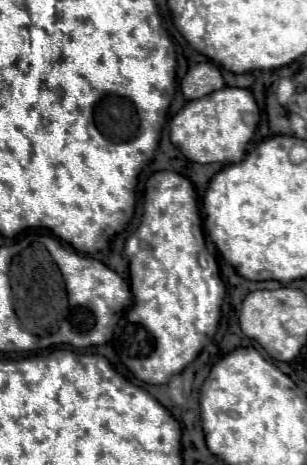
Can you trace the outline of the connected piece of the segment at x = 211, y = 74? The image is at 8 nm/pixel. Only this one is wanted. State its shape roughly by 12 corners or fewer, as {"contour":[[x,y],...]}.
{"contour":[[206,61],[188,69],[184,97],[198,99],[224,87],[220,69]]}

